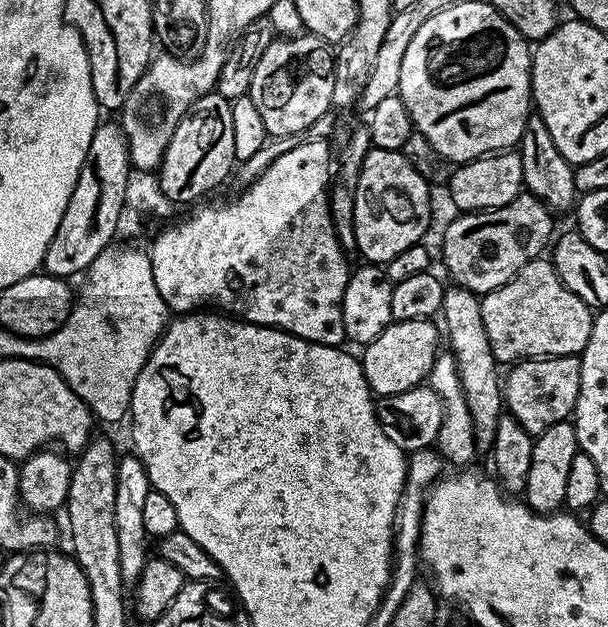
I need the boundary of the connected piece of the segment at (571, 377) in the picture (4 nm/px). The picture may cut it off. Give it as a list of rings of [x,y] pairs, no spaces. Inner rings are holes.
[[[534,357],[517,361],[502,381],[502,396],[507,412],[526,431],[538,435],[559,421],[573,416],[580,390],[580,358],[575,357]]]

